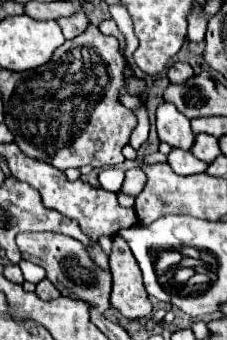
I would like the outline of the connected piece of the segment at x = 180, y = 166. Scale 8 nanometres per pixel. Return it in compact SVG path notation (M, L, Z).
M179 148L171 150L169 166L181 176L191 176L191 174L199 174L199 172L207 170L207 164L203 160L195 158L191 152L185 152L185 150L179 150Z

